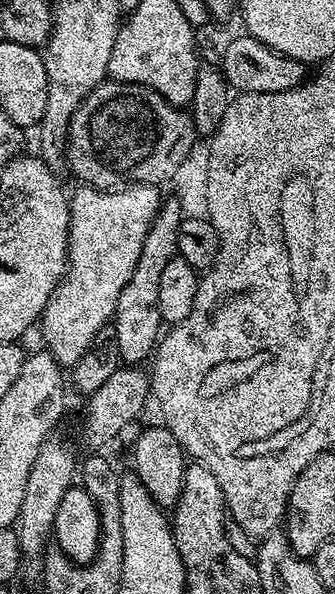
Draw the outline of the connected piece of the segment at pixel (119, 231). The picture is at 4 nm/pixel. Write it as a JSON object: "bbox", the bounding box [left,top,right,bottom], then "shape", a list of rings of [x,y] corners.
{"bbox":[40,184,160,366],"shape":[[[131,184],[117,190],[103,190],[89,186],[78,186],[70,201],[70,250],[66,275],[54,287],[46,309],[40,317],[42,340],[45,351],[52,353],[56,362],[63,366],[73,366],[90,348],[94,347],[100,330],[107,327],[114,319],[116,302],[120,298],[120,290],[132,278],[132,270],[136,270],[136,262],[144,246],[152,222],[158,216],[160,203],[159,189],[152,184]]]}

